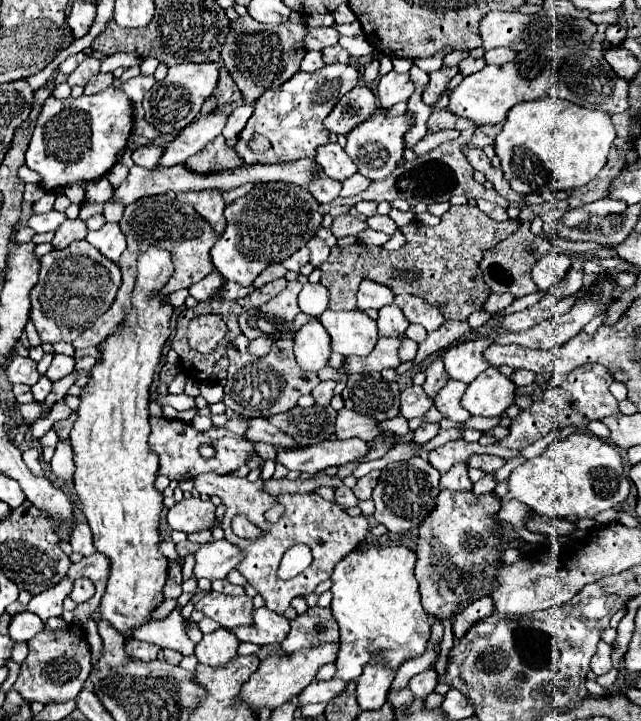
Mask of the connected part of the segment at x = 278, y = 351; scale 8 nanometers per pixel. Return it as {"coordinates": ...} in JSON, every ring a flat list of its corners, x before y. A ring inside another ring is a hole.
{"coordinates":[[237,336,233,342,227,344,227,384,225,384,225,398,223,404,227,412,239,414,243,418,269,418,273,414,287,412,297,406,299,396,311,394,311,390,321,382,315,372,305,372,299,368,293,356,293,340,277,340,271,346,271,352,263,358,255,358,247,352,247,338]]}

